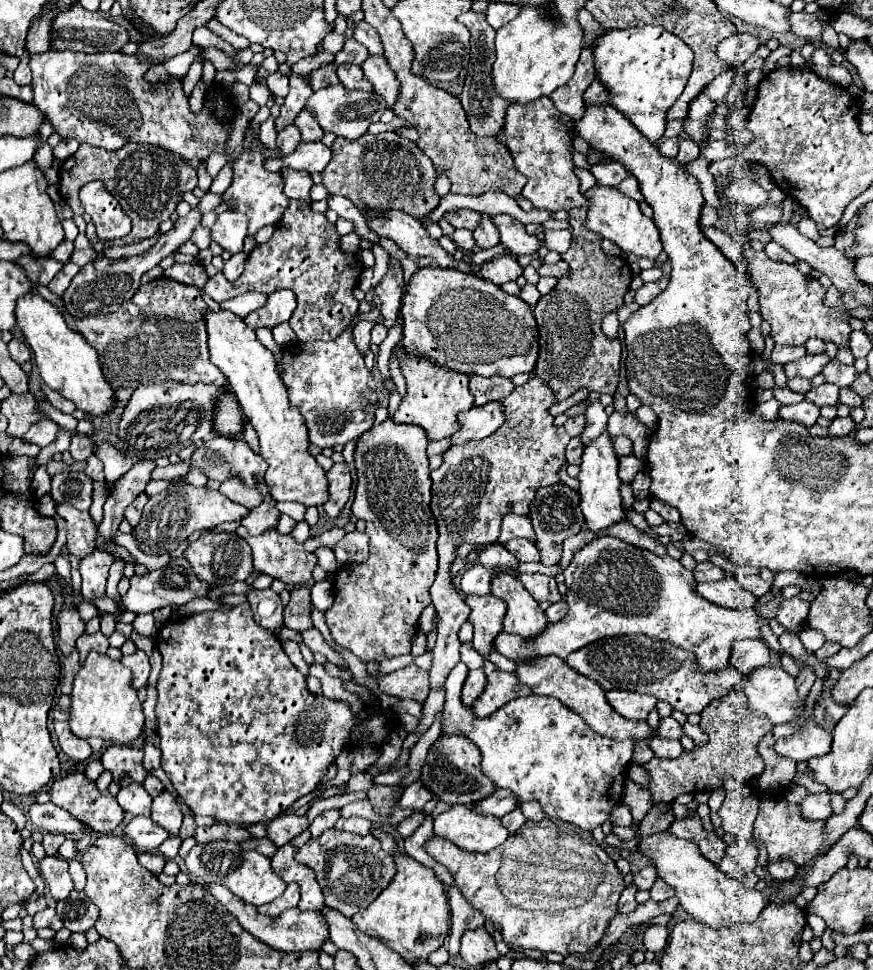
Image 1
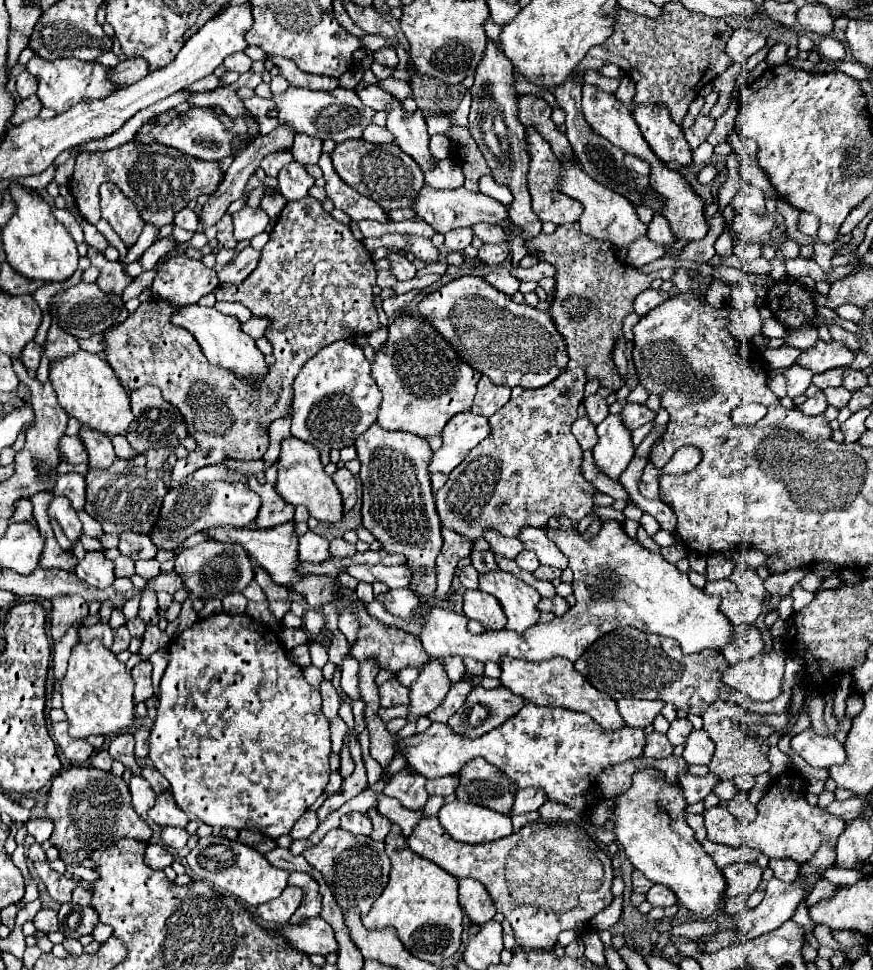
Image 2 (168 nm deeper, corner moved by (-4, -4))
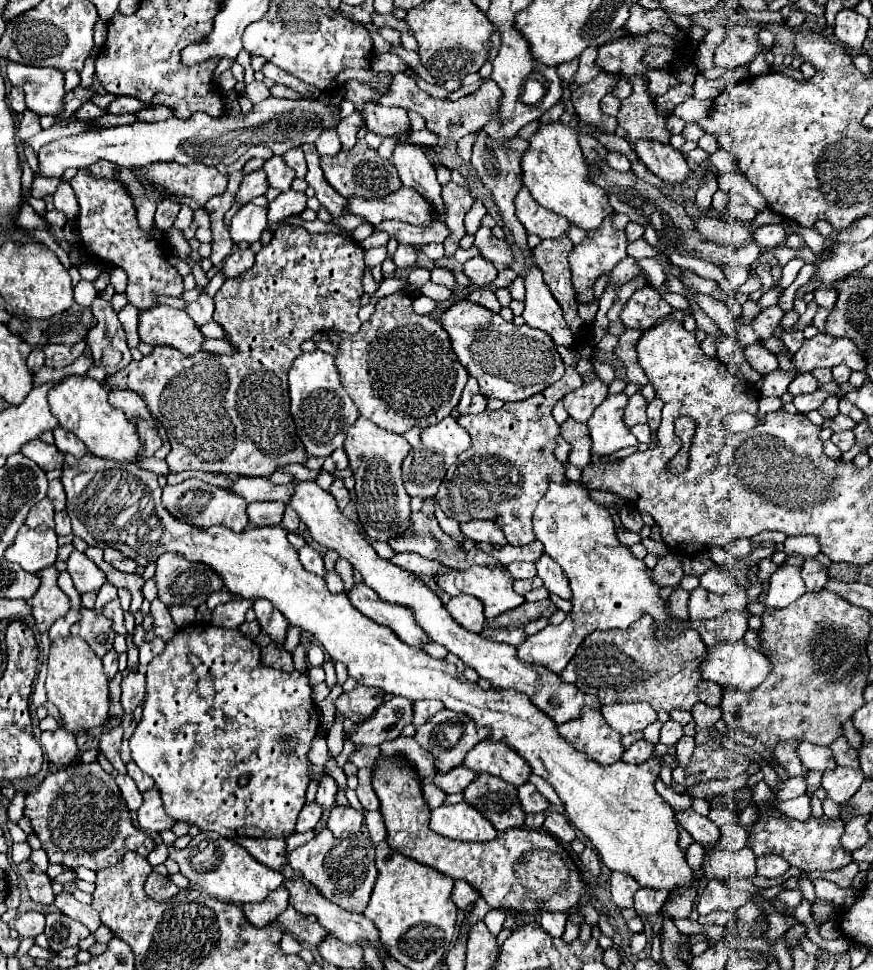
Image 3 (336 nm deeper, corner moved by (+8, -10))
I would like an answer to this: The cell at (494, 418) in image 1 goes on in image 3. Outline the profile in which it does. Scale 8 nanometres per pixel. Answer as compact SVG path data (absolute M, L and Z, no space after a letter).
M447 416L439 424L425 428L421 432L421 446L417 450L411 450L403 462L403 480L405 480L407 494L421 496L421 498L437 494L437 488L439 488L445 472L449 470L449 466L453 466L457 456L463 450L467 450L469 444L471 444L469 432L465 428L461 428L461 424L453 416Z

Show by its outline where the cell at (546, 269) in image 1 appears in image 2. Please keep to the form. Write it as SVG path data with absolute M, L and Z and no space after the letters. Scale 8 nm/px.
M539 262L535 266L527 268L527 270L523 270L523 268L509 268L509 272L517 280L533 280L533 282L537 282L537 280L541 280L545 276L551 276L551 278L555 276L555 268L551 264L547 264L547 262Z

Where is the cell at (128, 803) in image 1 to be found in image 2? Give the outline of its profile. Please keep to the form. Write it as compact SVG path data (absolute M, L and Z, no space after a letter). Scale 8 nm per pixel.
M133 776L129 782L131 788L131 796L133 796L133 808L139 816L147 816L149 808L153 808L157 794L151 790L149 782L143 776Z

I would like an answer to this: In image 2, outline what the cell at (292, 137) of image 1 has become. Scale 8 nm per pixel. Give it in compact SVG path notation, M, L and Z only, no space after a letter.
M273 152L273 156L267 156L263 162L261 162L261 168L267 176L277 176L279 170L291 162L293 156L289 156L289 152Z

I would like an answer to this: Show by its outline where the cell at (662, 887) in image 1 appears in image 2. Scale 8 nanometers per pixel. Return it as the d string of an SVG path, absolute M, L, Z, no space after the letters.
M653 884L651 890L645 894L645 898L651 906L673 906L673 904L677 904L677 896L669 888L665 888L663 884Z

